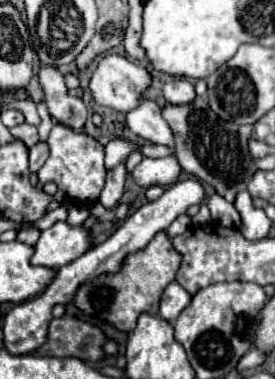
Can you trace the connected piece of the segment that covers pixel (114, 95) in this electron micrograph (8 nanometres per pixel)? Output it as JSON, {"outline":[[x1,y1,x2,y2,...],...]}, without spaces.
{"outline":[[109,53,91,73,89,89,99,105,111,107,115,111,131,111,137,107,149,83,149,71,143,65]]}

